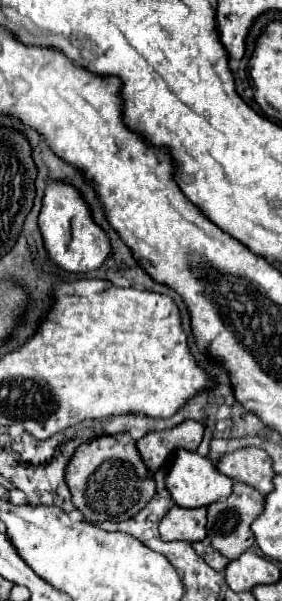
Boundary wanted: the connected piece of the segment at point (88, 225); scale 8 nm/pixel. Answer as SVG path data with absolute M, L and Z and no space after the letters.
M49 181L39 215L39 229L45 241L45 249L53 263L71 273L97 271L111 251L109 235L93 221L91 209L81 191L65 181Z

